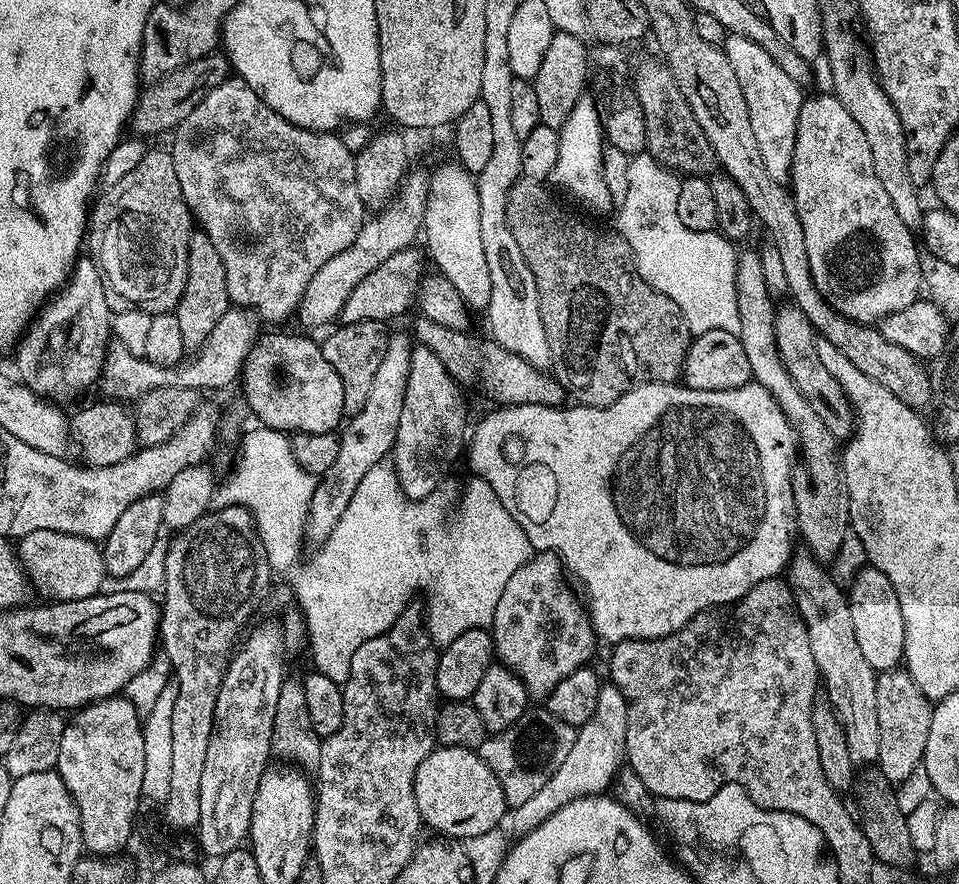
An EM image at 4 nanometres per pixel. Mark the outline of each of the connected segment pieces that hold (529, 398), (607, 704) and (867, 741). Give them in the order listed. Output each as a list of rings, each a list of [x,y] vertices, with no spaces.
[[[423,316],[416,317],[413,339],[423,348],[434,352],[434,356],[447,368],[447,372],[458,382],[464,382],[468,372],[478,370],[485,390],[502,406],[514,404],[544,404],[547,408],[563,405],[566,393],[559,382],[549,373],[530,366],[525,359],[512,354],[504,347],[498,347],[493,341],[486,340],[480,346],[474,340],[468,340],[466,332],[452,329],[432,322]]]
[[[611,682],[601,683],[598,702],[594,705],[594,714],[590,714],[588,721],[576,729],[574,746],[570,749],[570,754],[566,754],[562,766],[558,766],[550,773],[546,786],[542,786],[542,790],[538,790],[534,798],[529,798],[526,802],[522,802],[522,806],[507,813],[507,831],[513,837],[519,838],[530,830],[542,826],[542,822],[546,822],[550,814],[554,814],[571,800],[607,793],[613,787],[616,774],[625,759],[627,721],[628,703],[626,698],[622,698],[622,690],[618,690]]]
[[[807,550],[793,551],[792,559],[788,561],[786,569],[786,583],[792,589],[794,602],[806,622],[806,630],[810,634],[810,651],[814,654],[816,669],[820,671],[822,688],[823,691],[828,691],[826,699],[835,710],[837,718],[840,719],[853,765],[875,765],[880,759],[878,698],[881,693],[878,691],[878,673],[875,668],[870,666],[870,662],[866,662],[865,656],[862,655],[862,649],[858,647],[858,638],[854,638],[854,622],[850,619],[850,606],[845,589],[832,581],[829,573],[822,567],[821,561]]]

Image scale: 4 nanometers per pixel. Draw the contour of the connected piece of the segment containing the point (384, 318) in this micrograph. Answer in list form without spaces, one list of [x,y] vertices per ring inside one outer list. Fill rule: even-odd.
[[[413,246],[410,248],[403,248],[402,250],[398,250],[398,254],[390,254],[390,258],[386,258],[386,262],[382,262],[382,266],[378,266],[373,270],[370,274],[366,274],[366,278],[362,278],[362,282],[358,282],[358,286],[354,286],[354,290],[350,290],[350,298],[346,298],[346,302],[342,306],[342,310],[340,311],[340,315],[338,317],[340,324],[353,324],[354,322],[374,322],[375,320],[381,322],[389,322],[388,320],[392,320],[395,316],[400,316],[404,311],[407,310],[408,307],[413,307],[414,301],[417,299],[417,292],[420,288],[420,282],[422,277],[425,275],[426,269],[424,269],[424,260],[425,257],[422,255],[420,257],[419,247]]]

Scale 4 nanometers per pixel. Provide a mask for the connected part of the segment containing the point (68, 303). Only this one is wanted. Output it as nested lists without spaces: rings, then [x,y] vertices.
[[[79,257],[67,283],[39,313],[40,319],[24,332],[16,352],[17,377],[21,384],[50,402],[62,404],[99,381],[111,341],[110,296],[103,273],[92,257]]]

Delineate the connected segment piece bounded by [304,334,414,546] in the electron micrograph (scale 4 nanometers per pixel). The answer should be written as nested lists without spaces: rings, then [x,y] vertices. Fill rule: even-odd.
[[[389,335],[386,354],[382,354],[382,363],[374,374],[370,395],[366,397],[366,406],[362,406],[362,410],[358,410],[358,414],[354,414],[343,425],[339,433],[338,458],[334,458],[330,470],[319,477],[308,503],[308,517],[304,520],[304,540],[312,543],[312,546],[319,546],[328,540],[334,526],[346,512],[346,506],[350,506],[350,498],[354,498],[354,490],[358,490],[358,482],[362,482],[366,470],[381,463],[391,453],[392,443],[396,440],[398,418],[402,412],[404,390],[408,385],[413,347],[413,341],[408,336]]]

